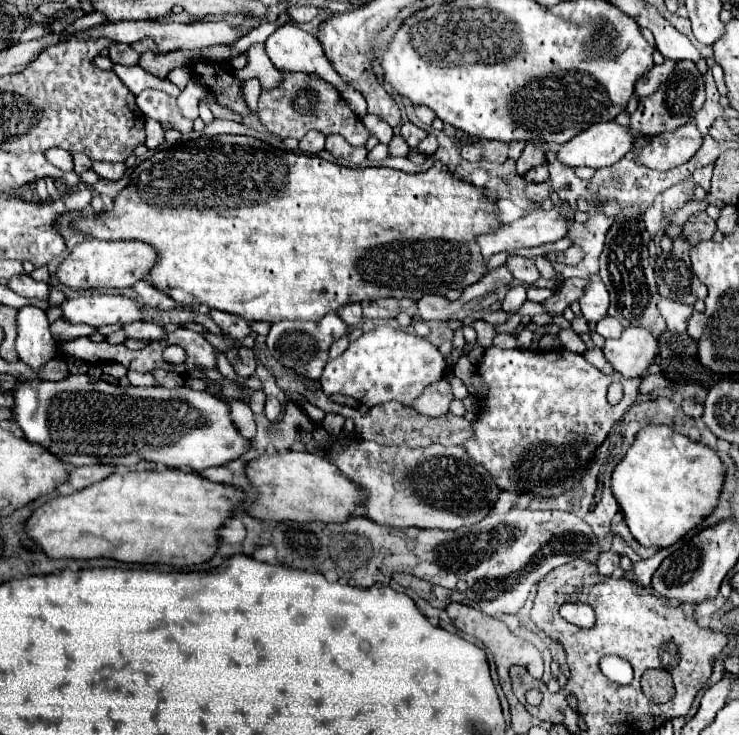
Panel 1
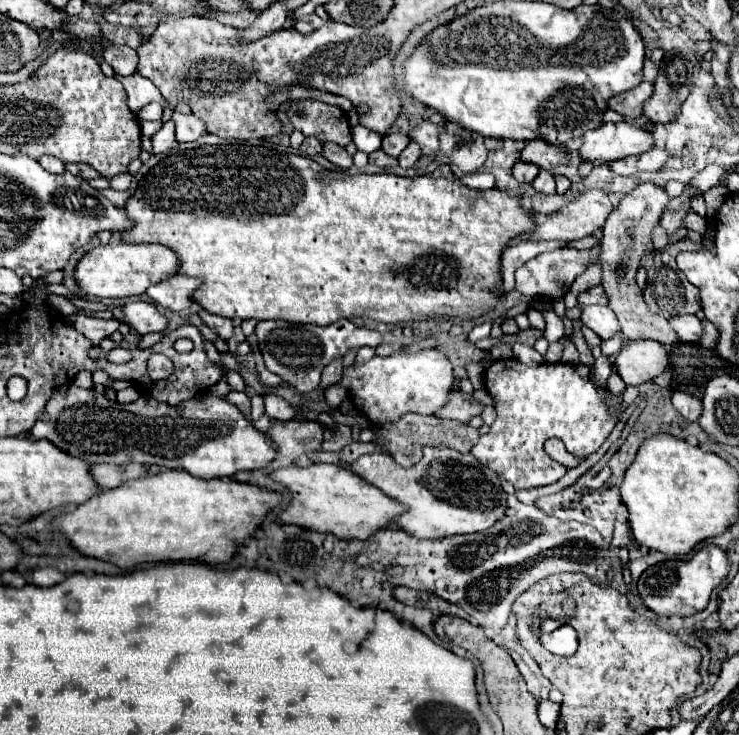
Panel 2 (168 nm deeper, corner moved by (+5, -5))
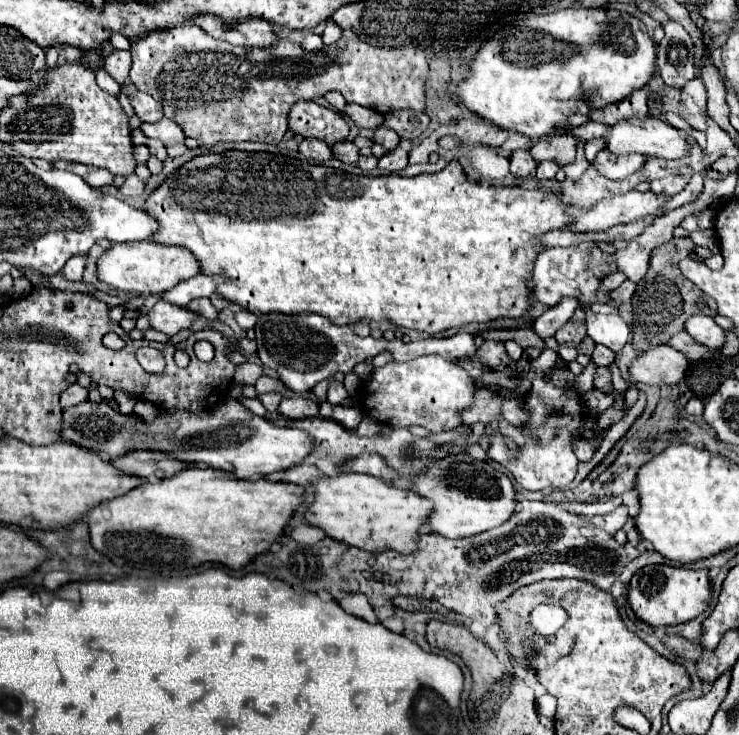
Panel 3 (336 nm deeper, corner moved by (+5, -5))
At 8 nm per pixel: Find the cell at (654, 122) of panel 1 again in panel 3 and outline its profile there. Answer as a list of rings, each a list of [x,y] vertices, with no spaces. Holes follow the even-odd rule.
[[[675,20],[663,22],[665,36],[657,44],[657,68],[665,84],[683,88],[685,82],[695,78],[695,44],[689,32]]]

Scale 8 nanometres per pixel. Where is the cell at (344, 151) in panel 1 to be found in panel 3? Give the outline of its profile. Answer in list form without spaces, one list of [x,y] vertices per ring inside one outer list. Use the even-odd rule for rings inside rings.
[[[337,142],[331,146],[333,148],[333,156],[339,158],[345,164],[357,164],[359,160],[359,148],[353,142]]]

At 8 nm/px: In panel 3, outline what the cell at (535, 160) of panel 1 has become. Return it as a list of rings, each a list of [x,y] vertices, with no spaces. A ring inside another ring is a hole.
[[[569,132],[549,134],[545,138],[539,138],[539,142],[533,144],[533,148],[529,152],[533,154],[533,158],[537,162],[553,160],[559,166],[565,166],[575,160],[575,146],[577,146],[577,140]]]

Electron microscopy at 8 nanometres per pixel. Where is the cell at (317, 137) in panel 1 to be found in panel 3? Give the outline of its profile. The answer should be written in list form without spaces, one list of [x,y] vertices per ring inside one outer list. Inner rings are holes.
[[[307,138],[299,144],[299,152],[309,158],[309,160],[315,160],[315,162],[325,162],[333,156],[331,152],[331,146],[327,146],[323,140],[317,140],[317,138]]]

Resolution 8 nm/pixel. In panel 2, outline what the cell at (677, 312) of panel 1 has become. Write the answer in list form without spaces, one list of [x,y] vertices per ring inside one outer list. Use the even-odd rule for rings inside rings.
[[[695,314],[669,318],[669,326],[677,332],[681,342],[697,342],[701,336],[701,322]]]

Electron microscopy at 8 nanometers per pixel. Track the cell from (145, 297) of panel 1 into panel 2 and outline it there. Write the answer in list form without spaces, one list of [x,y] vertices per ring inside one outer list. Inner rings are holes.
[[[175,274],[173,278],[151,284],[147,288],[147,296],[153,302],[157,302],[159,306],[179,312],[179,310],[185,310],[185,308],[189,308],[193,304],[191,294],[199,284],[201,284],[201,280],[197,280],[197,278]]]

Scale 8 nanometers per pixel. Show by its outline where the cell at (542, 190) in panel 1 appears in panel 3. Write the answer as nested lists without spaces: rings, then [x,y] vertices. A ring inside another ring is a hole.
[[[541,162],[541,164],[537,164],[537,178],[551,180],[551,178],[555,178],[557,170],[559,170],[559,166],[555,162]]]

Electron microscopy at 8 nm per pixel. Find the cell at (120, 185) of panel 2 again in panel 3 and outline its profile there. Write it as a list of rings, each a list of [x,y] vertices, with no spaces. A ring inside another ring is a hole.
[[[131,174],[119,190],[121,190],[123,196],[131,196],[131,198],[135,198],[135,196],[139,196],[139,194],[145,190],[145,182],[139,180],[137,174]]]

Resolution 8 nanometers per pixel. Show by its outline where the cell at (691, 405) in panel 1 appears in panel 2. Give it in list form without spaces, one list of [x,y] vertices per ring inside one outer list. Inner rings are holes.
[[[675,392],[673,394],[673,406],[687,420],[699,420],[699,416],[703,412],[701,400],[691,396],[691,394],[685,394],[685,392]]]

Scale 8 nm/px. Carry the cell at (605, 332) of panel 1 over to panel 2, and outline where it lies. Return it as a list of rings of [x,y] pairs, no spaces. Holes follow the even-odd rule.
[[[615,334],[615,336],[611,336],[611,338],[607,338],[607,340],[601,342],[601,352],[605,356],[613,356],[621,346],[623,346],[623,336]]]

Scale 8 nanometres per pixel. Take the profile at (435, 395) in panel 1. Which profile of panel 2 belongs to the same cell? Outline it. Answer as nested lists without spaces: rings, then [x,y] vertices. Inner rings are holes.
[[[453,390],[449,394],[449,400],[445,406],[441,406],[435,416],[437,418],[449,418],[457,422],[469,422],[473,416],[479,416],[483,410],[483,404],[479,404],[473,396],[463,394],[459,390]]]

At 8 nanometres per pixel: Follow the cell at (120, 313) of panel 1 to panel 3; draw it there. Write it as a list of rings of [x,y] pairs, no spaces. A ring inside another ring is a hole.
[[[157,302],[151,310],[149,310],[149,318],[151,318],[151,328],[161,330],[169,336],[191,328],[191,324],[199,318],[195,312],[175,306],[171,302]]]

